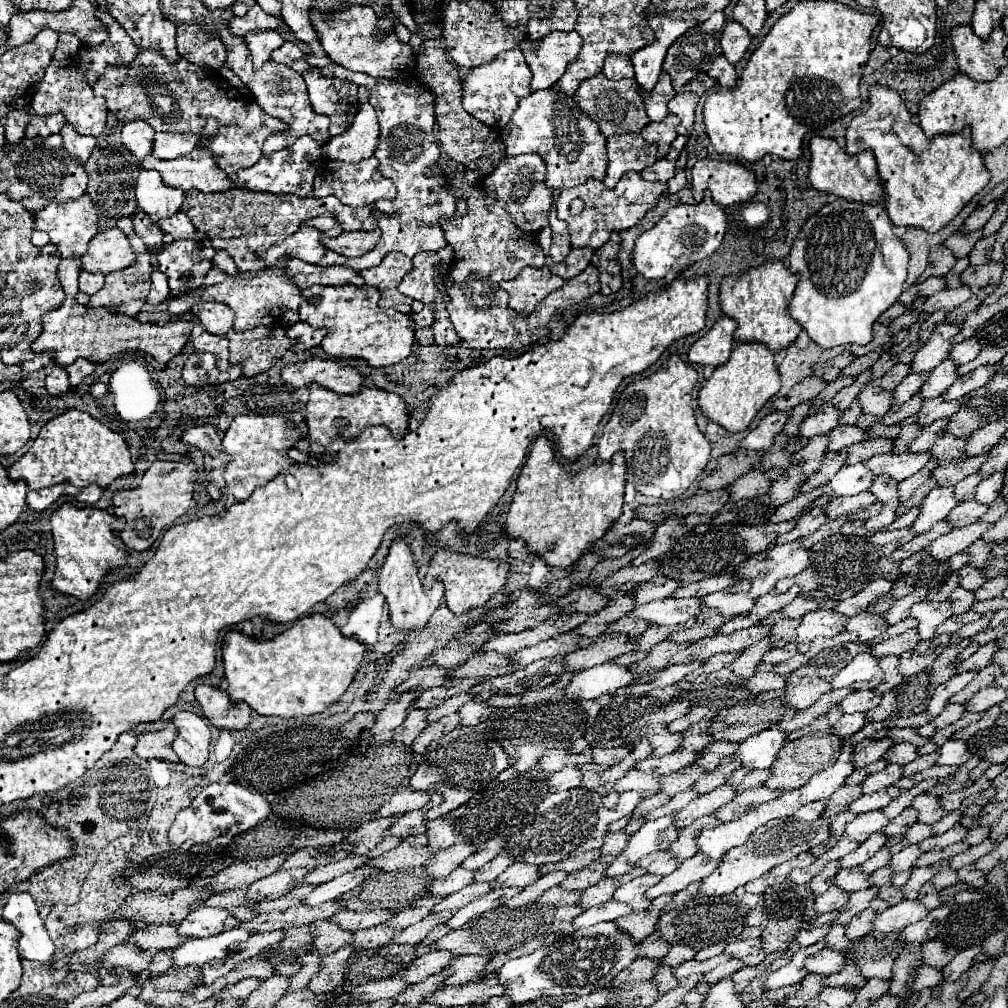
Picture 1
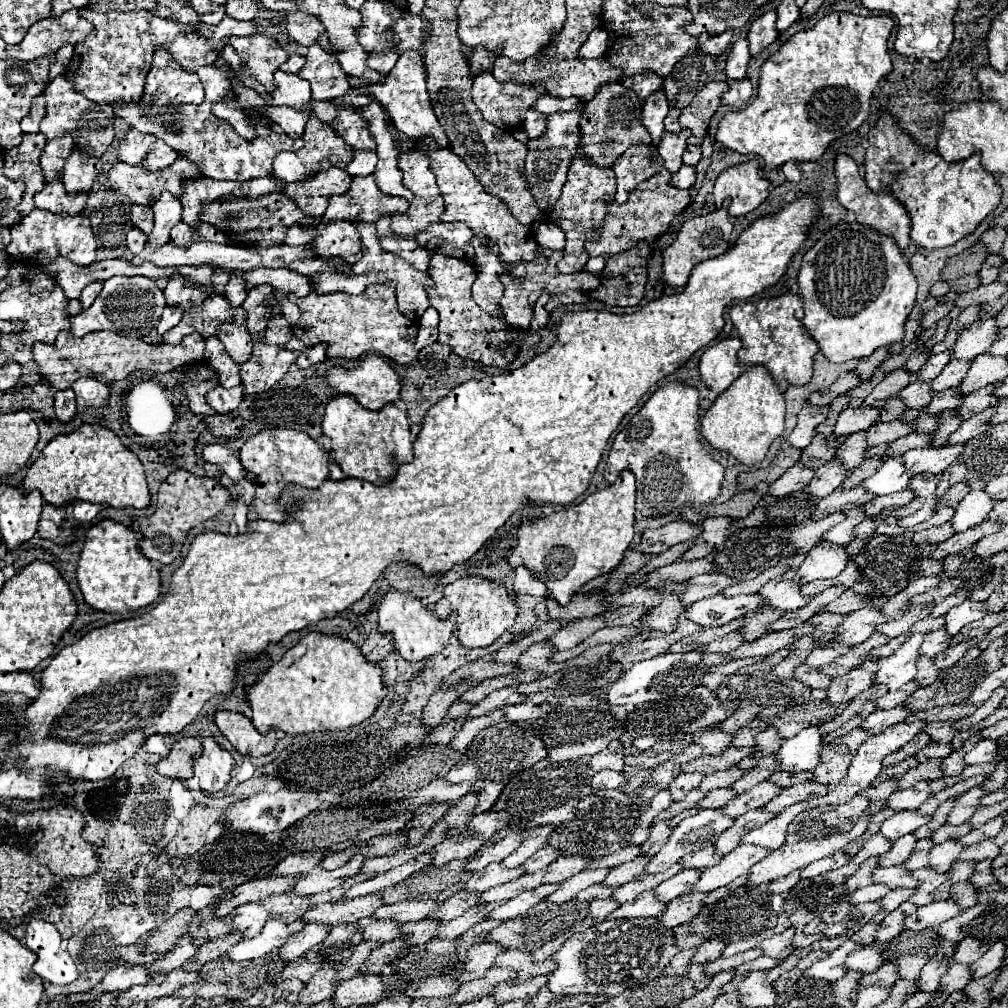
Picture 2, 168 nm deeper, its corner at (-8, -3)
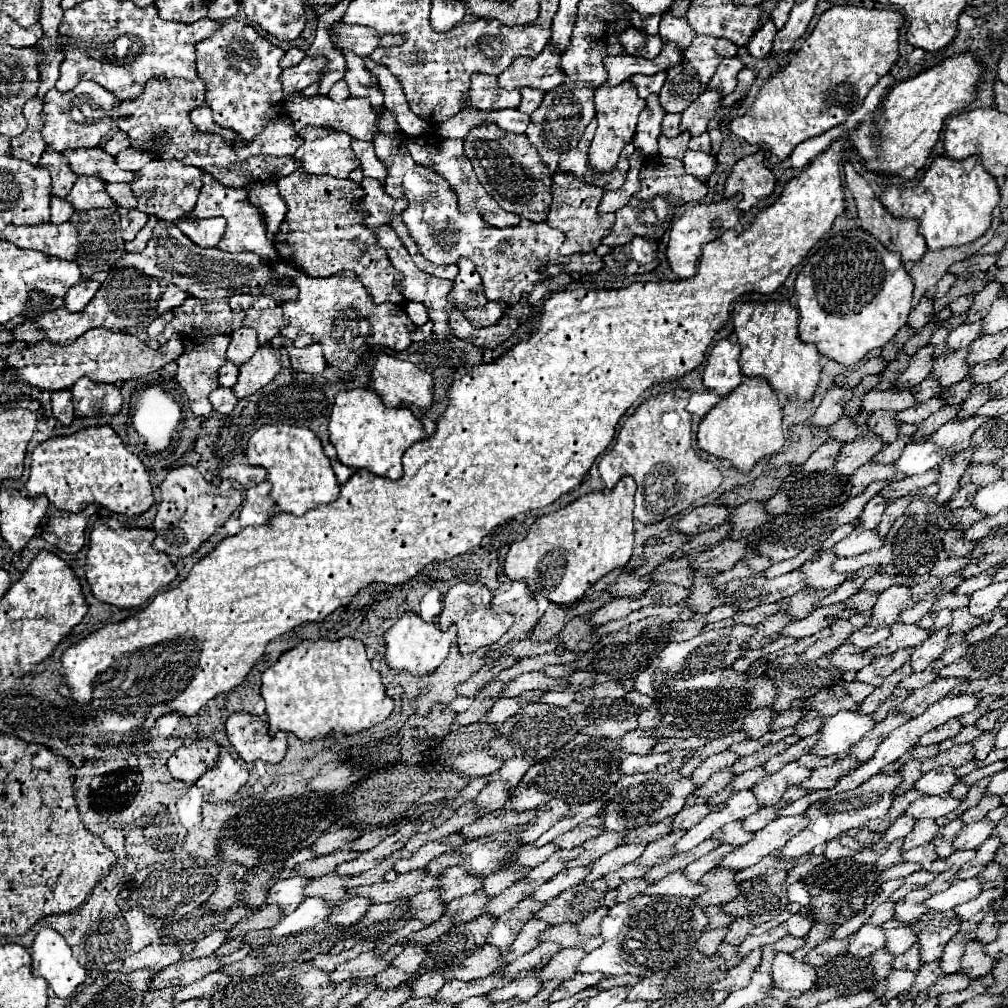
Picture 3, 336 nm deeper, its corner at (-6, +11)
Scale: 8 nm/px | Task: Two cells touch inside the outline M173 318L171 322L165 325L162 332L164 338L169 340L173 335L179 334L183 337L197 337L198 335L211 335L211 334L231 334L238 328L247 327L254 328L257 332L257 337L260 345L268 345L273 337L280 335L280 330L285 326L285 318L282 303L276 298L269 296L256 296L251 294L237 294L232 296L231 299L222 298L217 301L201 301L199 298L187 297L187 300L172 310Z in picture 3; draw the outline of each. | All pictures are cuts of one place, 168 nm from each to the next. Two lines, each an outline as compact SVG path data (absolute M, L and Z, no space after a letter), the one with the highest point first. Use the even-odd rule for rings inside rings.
M237 294L229 299L229 307L233 312L244 313L241 326L254 328L260 345L270 344L285 326L282 303L276 298Z
M187 297L187 300L172 310L173 318L162 332L169 340L173 335L197 337L198 335L231 334L242 325L244 313L236 313L229 307L229 299L201 301Z

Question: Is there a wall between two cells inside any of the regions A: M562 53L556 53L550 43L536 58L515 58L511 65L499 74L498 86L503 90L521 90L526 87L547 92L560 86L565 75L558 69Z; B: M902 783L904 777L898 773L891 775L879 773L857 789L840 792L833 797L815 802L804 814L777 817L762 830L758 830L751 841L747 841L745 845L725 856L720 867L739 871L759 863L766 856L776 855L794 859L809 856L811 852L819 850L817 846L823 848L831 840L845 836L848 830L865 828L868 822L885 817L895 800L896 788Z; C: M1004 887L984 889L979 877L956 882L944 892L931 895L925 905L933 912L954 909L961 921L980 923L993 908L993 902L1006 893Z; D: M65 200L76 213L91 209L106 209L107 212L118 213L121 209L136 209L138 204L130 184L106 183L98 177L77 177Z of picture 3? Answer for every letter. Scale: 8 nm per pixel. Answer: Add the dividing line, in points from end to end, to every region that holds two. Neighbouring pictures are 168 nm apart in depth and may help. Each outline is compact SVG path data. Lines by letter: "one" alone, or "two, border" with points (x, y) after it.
A: one
B: two, border (806, 813), (805, 816), (808, 823), (775, 854)
C: two, border (984, 889), (979, 895), (953, 908)
D: two, border (106, 183), (104, 190), (121, 208)

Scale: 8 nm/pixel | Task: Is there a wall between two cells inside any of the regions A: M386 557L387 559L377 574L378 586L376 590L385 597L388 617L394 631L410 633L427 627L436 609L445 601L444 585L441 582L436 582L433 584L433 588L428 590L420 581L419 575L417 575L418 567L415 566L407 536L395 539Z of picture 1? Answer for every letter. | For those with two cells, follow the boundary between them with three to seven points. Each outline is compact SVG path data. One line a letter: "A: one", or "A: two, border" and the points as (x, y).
A: one

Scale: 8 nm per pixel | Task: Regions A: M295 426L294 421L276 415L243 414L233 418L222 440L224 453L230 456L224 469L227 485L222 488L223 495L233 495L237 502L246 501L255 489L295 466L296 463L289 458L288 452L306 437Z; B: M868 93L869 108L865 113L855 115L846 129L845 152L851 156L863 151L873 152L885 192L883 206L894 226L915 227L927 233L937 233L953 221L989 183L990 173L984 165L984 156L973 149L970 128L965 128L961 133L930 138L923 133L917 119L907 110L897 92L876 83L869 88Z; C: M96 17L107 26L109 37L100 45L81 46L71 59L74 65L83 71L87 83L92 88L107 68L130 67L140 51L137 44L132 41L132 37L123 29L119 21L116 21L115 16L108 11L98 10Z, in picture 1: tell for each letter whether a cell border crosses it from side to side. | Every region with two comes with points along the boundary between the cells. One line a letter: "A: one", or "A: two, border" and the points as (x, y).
A: one
B: one
C: one

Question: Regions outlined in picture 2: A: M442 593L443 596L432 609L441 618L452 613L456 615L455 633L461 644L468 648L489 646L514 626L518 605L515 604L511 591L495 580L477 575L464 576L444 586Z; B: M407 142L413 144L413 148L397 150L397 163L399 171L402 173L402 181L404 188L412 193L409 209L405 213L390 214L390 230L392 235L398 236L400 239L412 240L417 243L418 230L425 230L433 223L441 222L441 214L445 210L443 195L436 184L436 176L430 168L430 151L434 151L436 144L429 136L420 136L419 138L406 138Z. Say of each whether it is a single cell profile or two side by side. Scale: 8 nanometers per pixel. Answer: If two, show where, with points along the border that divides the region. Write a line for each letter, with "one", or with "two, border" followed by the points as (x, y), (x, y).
A: one
B: one

